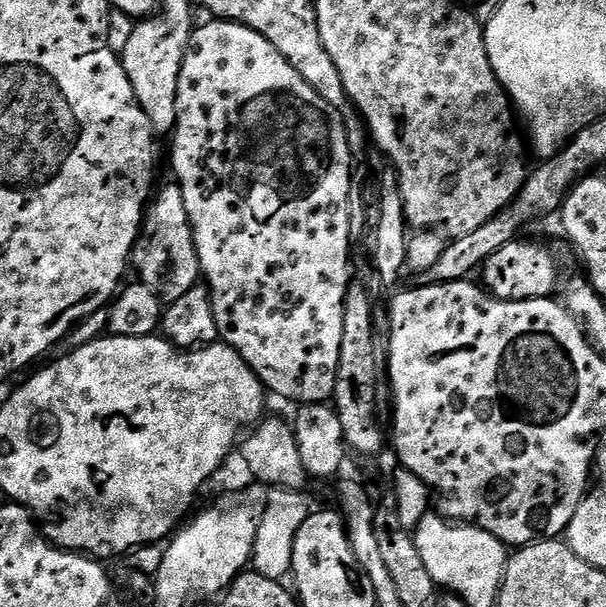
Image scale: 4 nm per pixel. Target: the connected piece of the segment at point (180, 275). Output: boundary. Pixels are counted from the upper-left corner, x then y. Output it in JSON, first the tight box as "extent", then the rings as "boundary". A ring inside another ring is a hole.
{"extent":[139,183,202,303],"boundary":[[[176,183],[163,186],[161,194],[158,197],[156,194],[152,202],[151,217],[152,213],[154,229],[149,237],[149,246],[145,249],[145,258],[141,261],[139,281],[151,287],[162,302],[168,303],[179,299],[179,295],[187,295],[187,291],[202,280],[199,255],[193,242],[193,228],[187,215],[187,203],[183,203],[181,186]]]}

